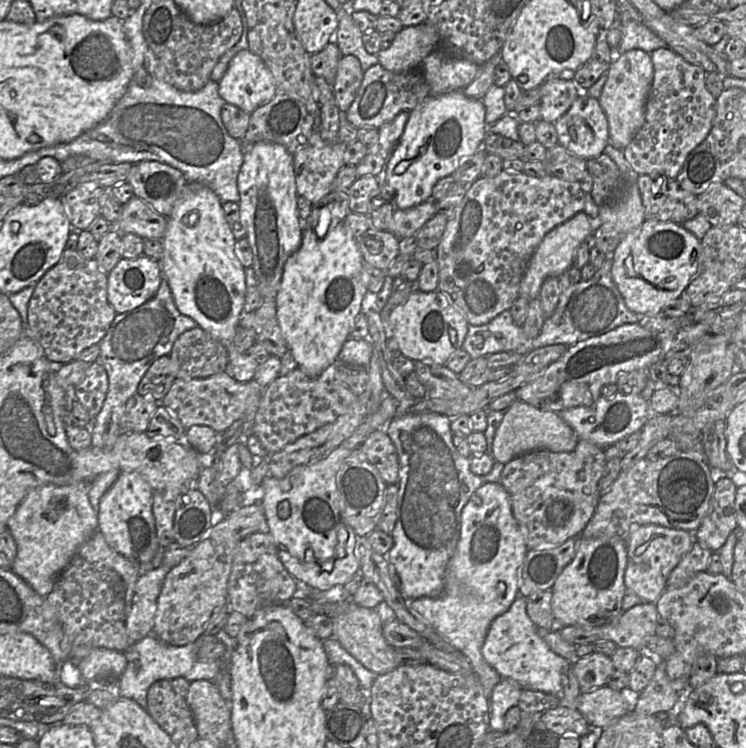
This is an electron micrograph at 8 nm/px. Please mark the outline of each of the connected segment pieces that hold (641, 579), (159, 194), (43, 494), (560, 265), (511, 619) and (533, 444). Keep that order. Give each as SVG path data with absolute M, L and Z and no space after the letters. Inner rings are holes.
M656 524L636 526L627 541L627 565L624 573L626 590L636 594L643 602L655 603L666 589L667 579L682 557L696 543L694 533Z
M154 160L134 163L130 170L127 182L133 188L134 196L141 198L153 210L164 217L170 215L176 201L185 195L185 188L189 183L180 170Z
M88 483L47 484L31 489L8 520L7 529L17 546L11 570L36 593L47 596L77 549L98 530L97 513L89 501Z
M579 212L567 221L550 230L539 243L531 256L527 268L520 283L519 295L532 300L539 298L539 292L543 281L550 276L558 277L572 266L576 249L585 238L601 225L599 218L592 219L584 212Z
M520 594L505 613L492 621L481 653L502 678L494 686L491 694L490 731L507 731L505 713L510 707L517 705L524 689L539 690L560 696L563 689L563 674L571 666L567 659L553 652L544 641L541 631L527 614L526 598Z
M516 400L504 411L503 420L493 439L492 456L495 461L506 464L519 455L537 449L552 452L573 451L578 440L575 431L557 413Z

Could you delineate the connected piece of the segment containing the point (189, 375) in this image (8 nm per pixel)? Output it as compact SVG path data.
M200 327L183 332L174 342L169 357L176 365L178 379L206 378L225 371L228 365L226 348Z

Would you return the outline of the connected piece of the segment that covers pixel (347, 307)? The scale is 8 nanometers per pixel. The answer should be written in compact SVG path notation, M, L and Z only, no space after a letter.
M344 222L329 229L324 238L318 238L313 229L303 224L301 245L284 265L275 304L282 336L298 367L306 375L317 377L338 359L338 354L354 326L355 318L361 312L367 291L361 250L357 240L345 228Z

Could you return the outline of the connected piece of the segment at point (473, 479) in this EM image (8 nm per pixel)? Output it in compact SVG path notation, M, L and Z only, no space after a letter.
M411 413L393 418L387 435L393 442L399 463L397 521L391 536L394 544L386 554L400 579L400 593L404 600L437 597L444 589L448 563L460 538L461 513L474 492L483 484L482 476L470 470L469 458L462 456L453 444L451 419L438 413Z

